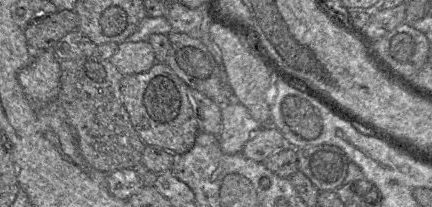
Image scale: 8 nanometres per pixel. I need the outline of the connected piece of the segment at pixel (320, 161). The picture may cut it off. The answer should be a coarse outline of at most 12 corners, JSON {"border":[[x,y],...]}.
{"border":[[337,146],[295,148],[298,170],[320,191],[336,191],[348,158]]}

